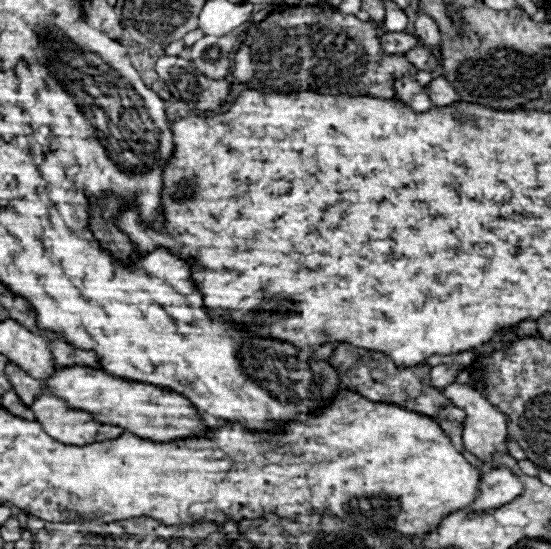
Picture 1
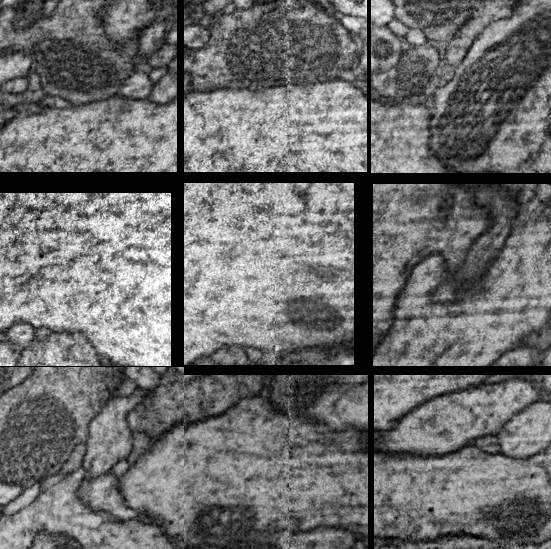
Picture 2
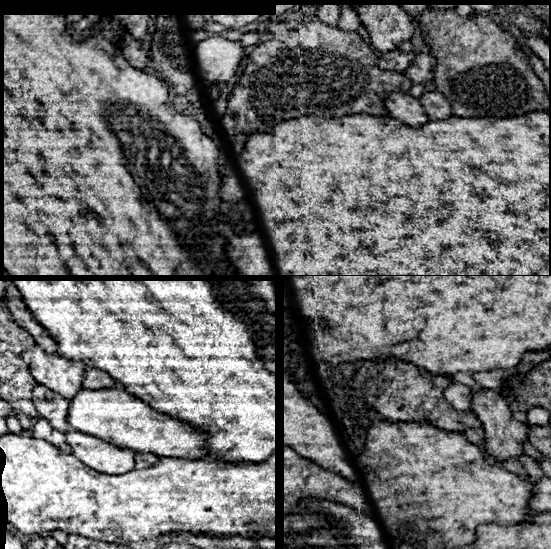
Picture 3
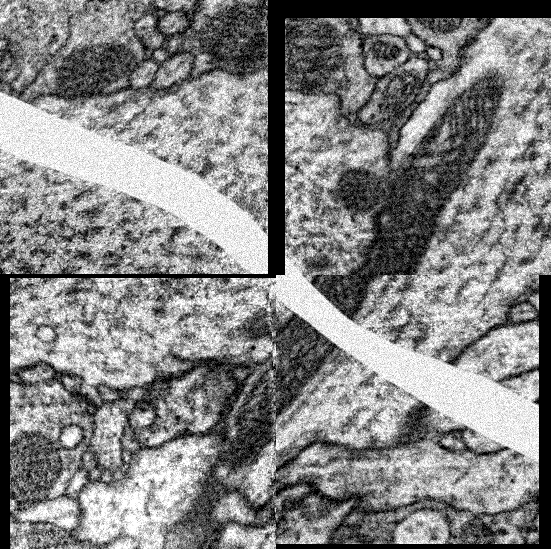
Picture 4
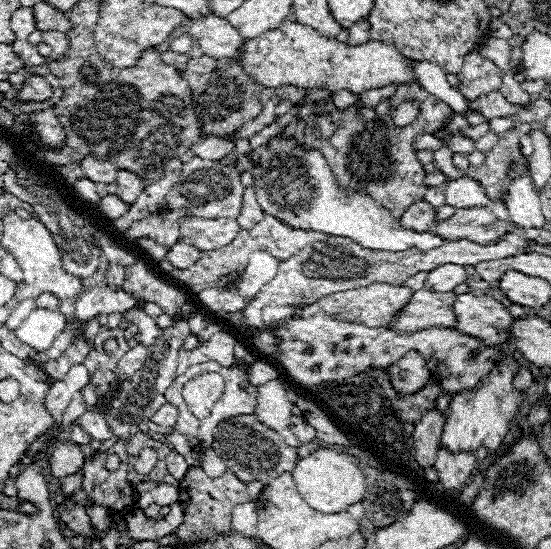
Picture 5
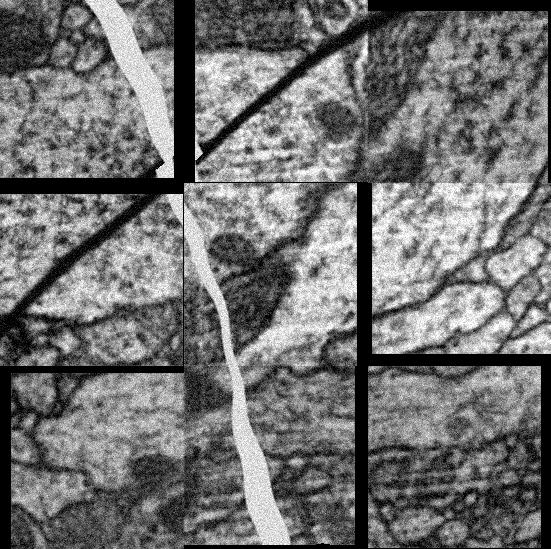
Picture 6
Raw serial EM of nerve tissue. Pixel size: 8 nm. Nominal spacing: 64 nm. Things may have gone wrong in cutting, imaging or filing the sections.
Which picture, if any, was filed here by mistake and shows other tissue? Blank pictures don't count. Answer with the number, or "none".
5

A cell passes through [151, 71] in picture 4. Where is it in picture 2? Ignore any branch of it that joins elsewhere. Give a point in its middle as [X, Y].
[139, 86]

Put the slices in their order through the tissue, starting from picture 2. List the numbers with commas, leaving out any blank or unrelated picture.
2, 1, 6, 3, 4

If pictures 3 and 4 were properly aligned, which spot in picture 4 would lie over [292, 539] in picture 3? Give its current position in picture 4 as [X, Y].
[317, 530]

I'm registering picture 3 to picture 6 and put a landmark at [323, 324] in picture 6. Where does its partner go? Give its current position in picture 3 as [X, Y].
[232, 406]

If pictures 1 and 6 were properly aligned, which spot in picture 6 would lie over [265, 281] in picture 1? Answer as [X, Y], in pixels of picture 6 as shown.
[247, 221]

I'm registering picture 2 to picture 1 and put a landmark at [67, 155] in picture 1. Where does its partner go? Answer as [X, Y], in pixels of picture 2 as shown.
[527, 147]

